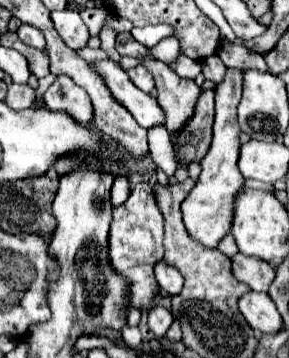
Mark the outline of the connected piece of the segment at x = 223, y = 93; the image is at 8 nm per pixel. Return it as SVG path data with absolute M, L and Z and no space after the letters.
M228 69L222 83L216 87L216 121L214 121L214 139L210 145L210 151L202 159L202 173L194 185L194 189L188 193L188 197L182 201L182 215L184 225L194 237L196 243L200 243L206 249L214 249L218 241L230 231L230 217L232 217L232 201L234 195L242 189L244 177L238 171L238 149L240 149L240 129L236 121L236 107L242 97L242 71Z

